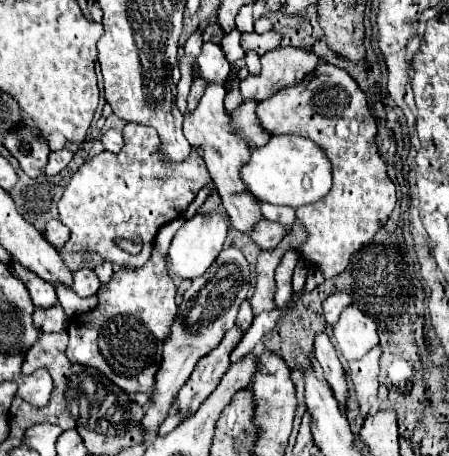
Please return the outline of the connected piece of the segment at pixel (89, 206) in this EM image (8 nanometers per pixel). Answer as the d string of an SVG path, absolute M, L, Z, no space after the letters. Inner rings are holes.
M127 123L123 135L125 147L119 153L99 153L83 163L71 177L59 201L59 221L69 227L71 237L59 251L93 251L119 267L137 269L149 261L157 231L165 223L183 215L199 189L211 183L211 177L197 149L193 149L191 157L177 167L163 163L159 155L159 137L151 127ZM135 237L143 241L143 251L139 255L129 255L115 245L115 239Z

